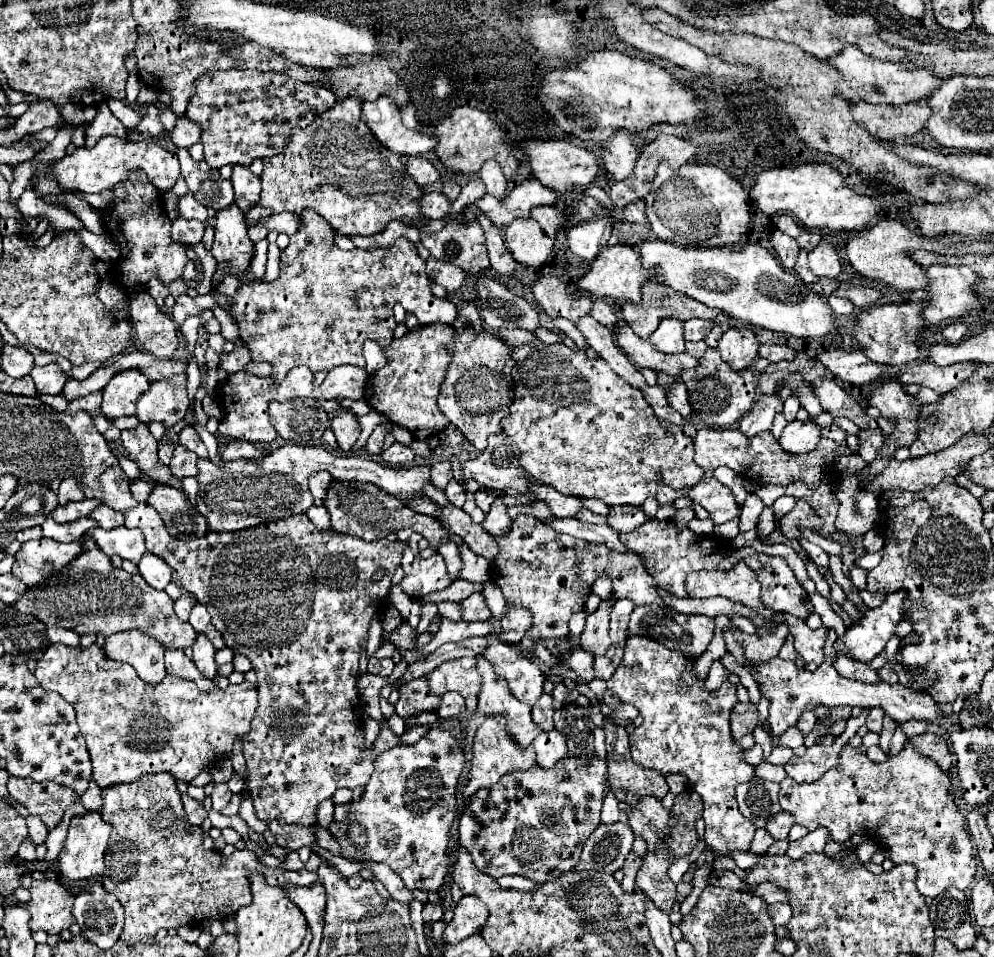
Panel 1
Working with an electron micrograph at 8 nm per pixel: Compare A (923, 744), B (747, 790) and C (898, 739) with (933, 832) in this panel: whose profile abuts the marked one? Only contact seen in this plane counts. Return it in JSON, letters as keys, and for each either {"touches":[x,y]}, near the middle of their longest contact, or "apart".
{"A":{"touches":[929,757]},"B":{"touches":[778,797]},"C":{"touches":[899,752]}}

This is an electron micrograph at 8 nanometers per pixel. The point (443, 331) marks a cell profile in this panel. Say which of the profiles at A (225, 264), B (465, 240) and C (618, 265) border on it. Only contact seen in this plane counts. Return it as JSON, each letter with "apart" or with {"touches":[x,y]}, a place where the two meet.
{"A":{"touches":[437,322]},"B":"apart","C":"apart"}

